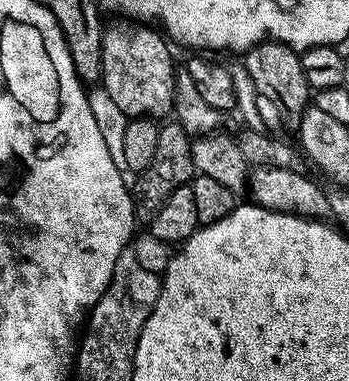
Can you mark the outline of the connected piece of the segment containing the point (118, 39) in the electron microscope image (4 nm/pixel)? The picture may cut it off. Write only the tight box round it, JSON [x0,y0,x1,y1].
[100,20,178,119]

